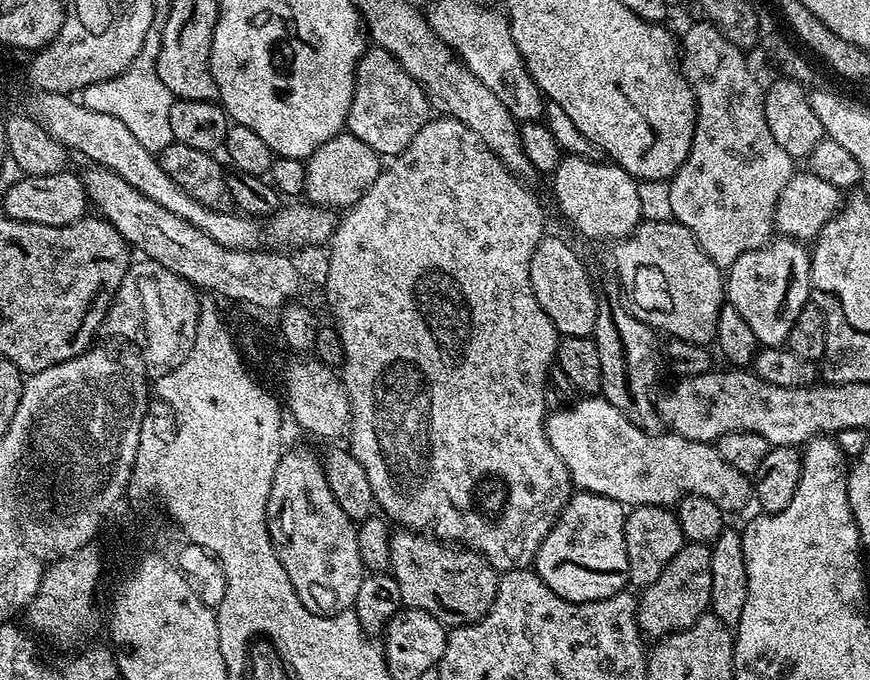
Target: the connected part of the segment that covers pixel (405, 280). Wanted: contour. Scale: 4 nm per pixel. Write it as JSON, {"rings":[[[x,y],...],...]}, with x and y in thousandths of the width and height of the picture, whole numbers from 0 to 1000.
{"rings":[[[513,169],[493,175],[485,191],[476,197],[467,221],[445,237],[430,274],[425,274],[409,301],[390,319],[376,366],[377,407],[372,412],[377,447],[386,469],[384,481],[395,518],[393,557],[405,599],[405,621],[398,647],[401,647],[399,651],[407,674],[411,674],[421,690],[433,749],[461,778],[495,779],[511,797],[553,812],[576,843],[587,835],[606,835],[615,825],[616,810],[660,724],[646,674],[641,674],[637,656],[630,649],[625,563],[630,559],[630,546],[637,541],[641,490],[628,456],[618,450],[614,421],[609,421],[609,379],[614,379],[614,368],[628,346],[628,335],[625,306],[602,269],[599,260],[582,250],[578,238],[555,212],[545,191],[540,191],[540,185],[531,185],[531,179]]]}

